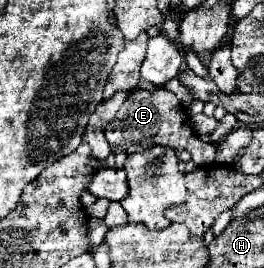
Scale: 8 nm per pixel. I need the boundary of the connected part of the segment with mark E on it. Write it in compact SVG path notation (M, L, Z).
M143 88L133 90L129 94L129 98L123 102L123 106L119 108L119 112L115 114L115 118L105 126L105 136L111 144L111 150L123 150L127 154L147 150L155 144L169 146L173 150L187 150L197 166L215 162L215 154L217 154L215 144L203 142L193 134L189 116L187 116L183 104L167 88L155 88L151 92L143 90Z

